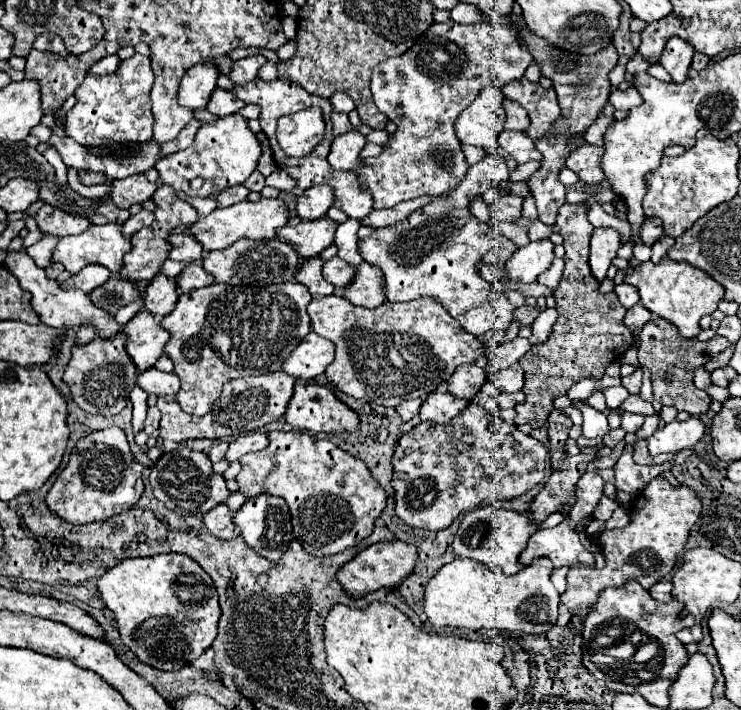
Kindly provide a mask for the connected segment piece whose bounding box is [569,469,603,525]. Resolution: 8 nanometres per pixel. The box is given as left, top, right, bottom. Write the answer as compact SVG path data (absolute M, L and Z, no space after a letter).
M587 469L587 473L577 483L575 495L577 495L577 503L571 509L569 517L575 525L579 525L579 523L591 519L599 499L603 497L603 479L599 475L595 475L591 469Z

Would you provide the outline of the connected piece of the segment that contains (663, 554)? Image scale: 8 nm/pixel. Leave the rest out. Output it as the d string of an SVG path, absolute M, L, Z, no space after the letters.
M655 477L633 501L631 523L623 529L603 531L599 535L599 545L605 555L603 569L571 569L567 573L567 591L561 595L561 603L571 611L571 615L587 615L587 611L597 603L599 593L607 587L619 587L625 581L639 581L649 589L659 579L665 579L675 563L677 555L683 551L689 531L701 515L701 497L687 485L673 487L669 481Z

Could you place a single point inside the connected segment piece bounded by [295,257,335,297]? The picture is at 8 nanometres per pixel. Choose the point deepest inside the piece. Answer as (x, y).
(310, 275)

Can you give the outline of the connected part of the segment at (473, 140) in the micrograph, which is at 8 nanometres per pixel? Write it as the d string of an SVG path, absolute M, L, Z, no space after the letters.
M489 87L479 91L477 99L463 109L455 121L455 133L461 143L487 147L495 151L497 137L503 131L505 109L503 109L503 91Z

